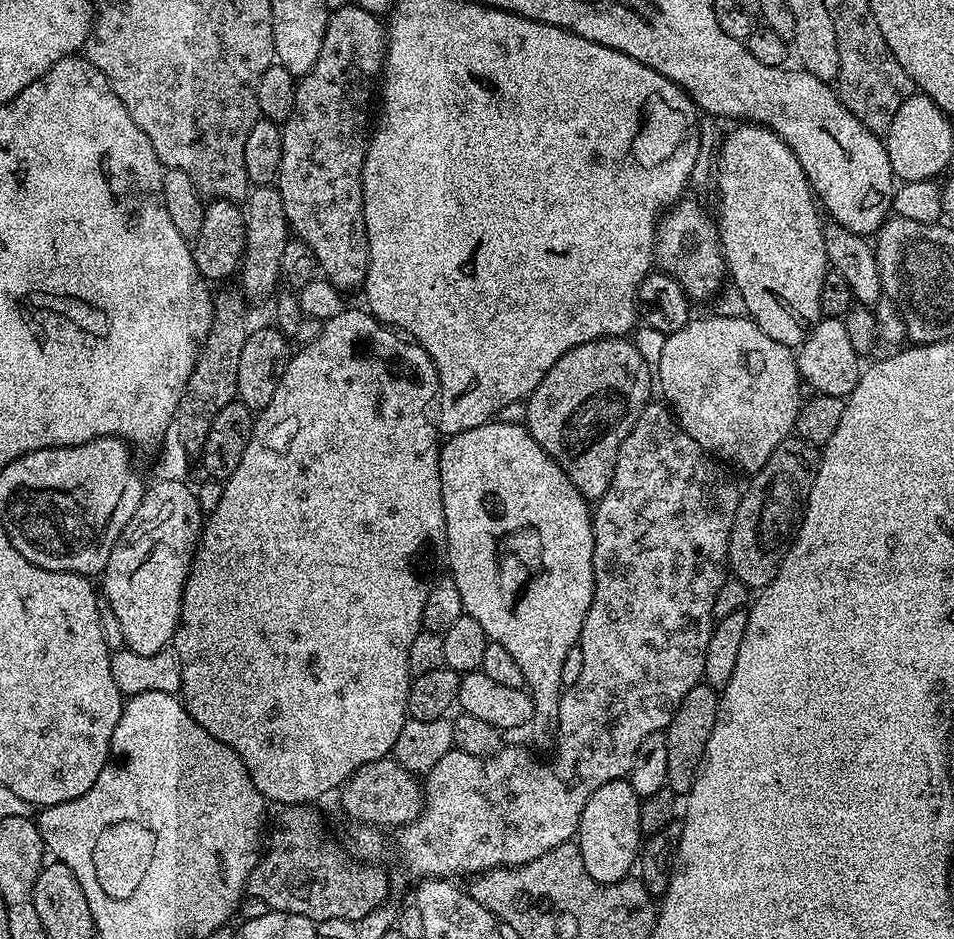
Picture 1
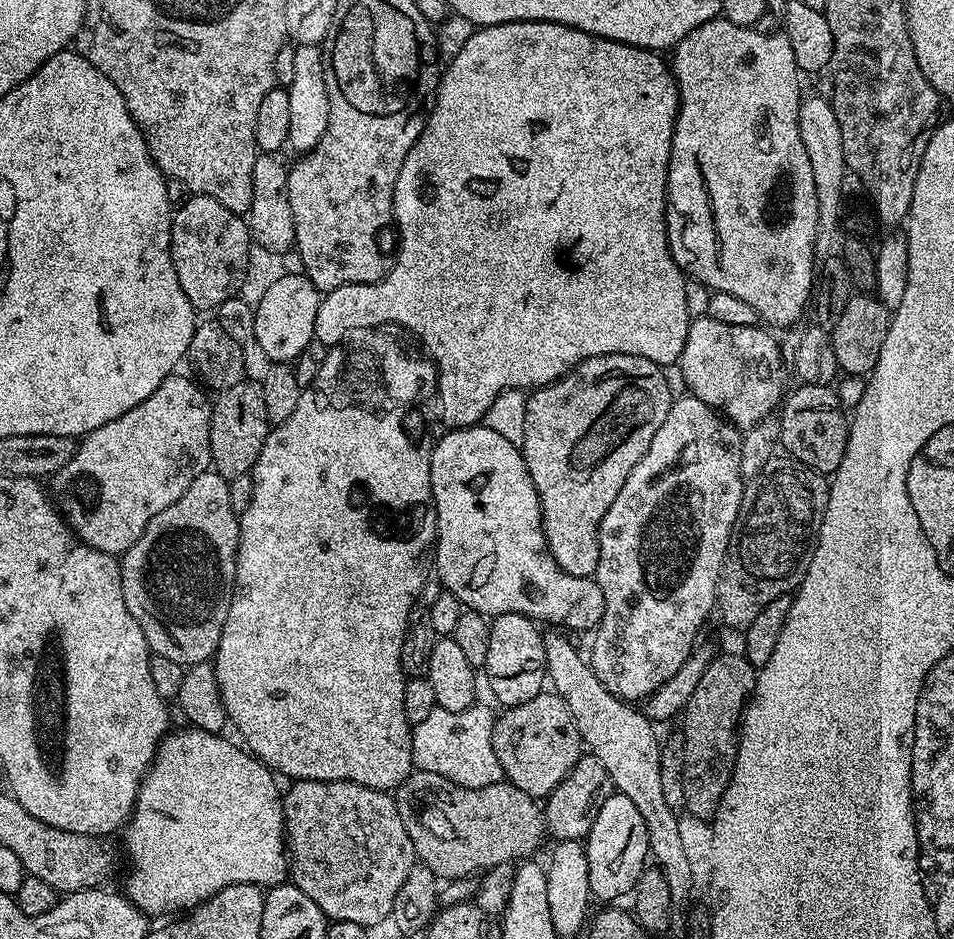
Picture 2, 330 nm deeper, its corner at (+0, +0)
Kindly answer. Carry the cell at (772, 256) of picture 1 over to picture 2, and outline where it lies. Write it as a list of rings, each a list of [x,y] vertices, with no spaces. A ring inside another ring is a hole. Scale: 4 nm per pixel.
[[[717,18],[698,26],[690,34],[686,34],[686,38],[680,40],[671,56],[670,67],[673,76],[676,78],[676,86],[680,90],[680,108],[676,111],[676,125],[672,135],[672,152],[680,152],[680,156],[682,156],[684,148],[692,148],[692,152],[700,152],[700,160],[702,160],[704,168],[700,166],[698,172],[702,176],[704,194],[712,202],[712,204],[706,204],[706,206],[708,206],[708,216],[710,216],[710,226],[712,226],[712,236],[714,236],[712,244],[706,244],[706,246],[712,248],[712,252],[710,254],[706,254],[706,252],[698,254],[696,252],[696,238],[681,238],[682,226],[676,224],[676,216],[669,211],[666,219],[668,221],[668,245],[672,248],[672,257],[677,260],[678,248],[680,248],[680,256],[682,256],[682,246],[684,246],[688,252],[694,254],[694,256],[688,256],[690,266],[687,271],[691,275],[696,275],[708,287],[708,290],[734,294],[734,298],[742,298],[742,302],[750,305],[765,325],[773,324],[773,326],[768,325],[773,329],[787,329],[789,326],[795,325],[792,323],[803,314],[804,307],[807,304],[809,307],[810,301],[813,299],[814,269],[818,264],[816,251],[814,250],[816,227],[818,226],[818,194],[814,194],[814,174],[810,171],[810,157],[806,155],[806,147],[802,144],[802,137],[799,133],[799,108],[802,101],[800,79],[802,79],[802,73],[794,62],[794,50],[790,50],[790,42],[780,32],[767,36],[766,34],[758,34],[755,27],[734,26],[734,22]]]

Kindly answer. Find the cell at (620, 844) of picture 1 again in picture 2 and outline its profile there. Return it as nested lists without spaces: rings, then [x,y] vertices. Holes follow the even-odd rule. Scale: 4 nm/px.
[[[619,794],[608,796],[606,802],[602,802],[602,810],[598,810],[598,818],[594,818],[594,826],[586,838],[586,847],[593,897],[597,901],[604,900],[600,902],[616,902],[624,898],[638,882],[649,854],[646,822],[642,822],[638,806],[634,806],[630,798]]]

